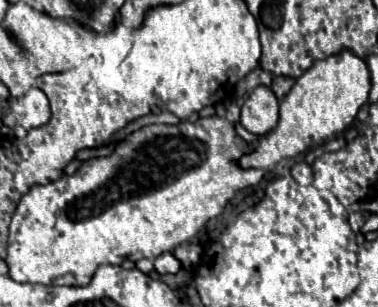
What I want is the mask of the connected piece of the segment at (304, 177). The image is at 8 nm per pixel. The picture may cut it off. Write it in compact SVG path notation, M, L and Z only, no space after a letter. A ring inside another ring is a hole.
M296 162L290 172L300 184L310 184L312 182L312 168L306 162Z

